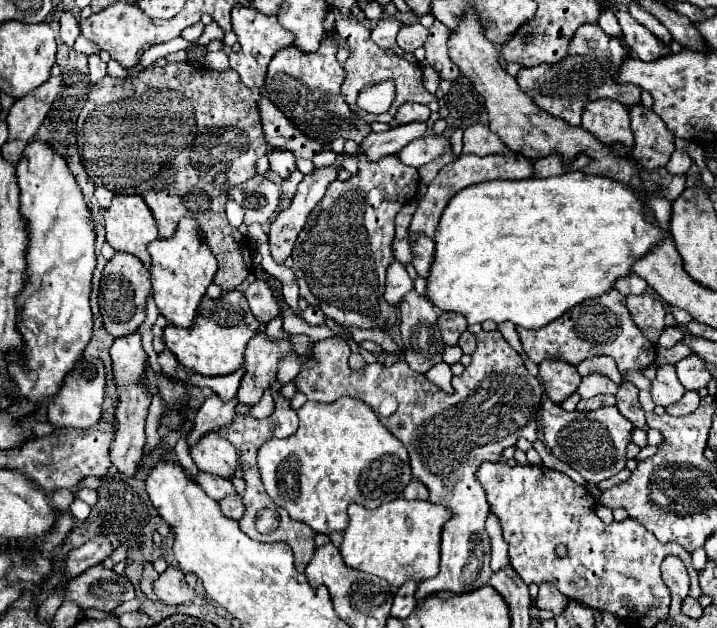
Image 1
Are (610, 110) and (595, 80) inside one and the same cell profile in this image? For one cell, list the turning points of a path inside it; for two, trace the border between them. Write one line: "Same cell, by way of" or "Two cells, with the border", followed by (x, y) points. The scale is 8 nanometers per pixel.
Two cells, with the border (580, 127), (584, 109), (589, 105), (589, 102), (594, 102), (596, 99), (612, 98), (628, 109)

